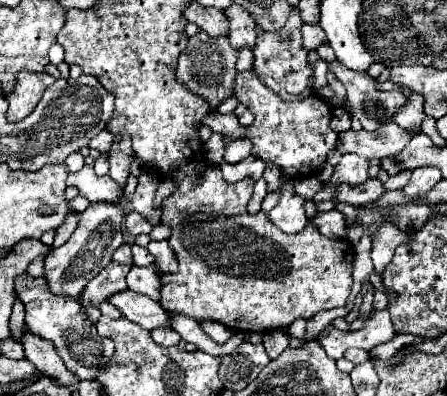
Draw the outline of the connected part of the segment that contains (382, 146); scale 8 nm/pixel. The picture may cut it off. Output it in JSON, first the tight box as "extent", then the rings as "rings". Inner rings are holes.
{"extent":[337,121,411,177],"rings":[[[389,121],[375,131],[349,129],[345,133],[339,133],[337,151],[369,157],[371,159],[369,177],[377,177],[379,161],[383,157],[393,157],[395,153],[399,153],[409,143],[409,139],[411,139],[411,133],[407,129],[401,129],[395,121]]]}

